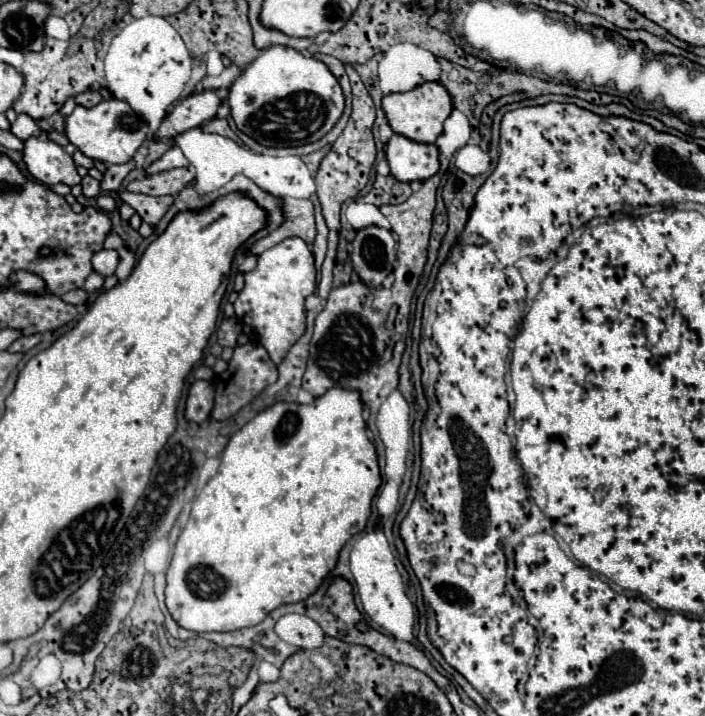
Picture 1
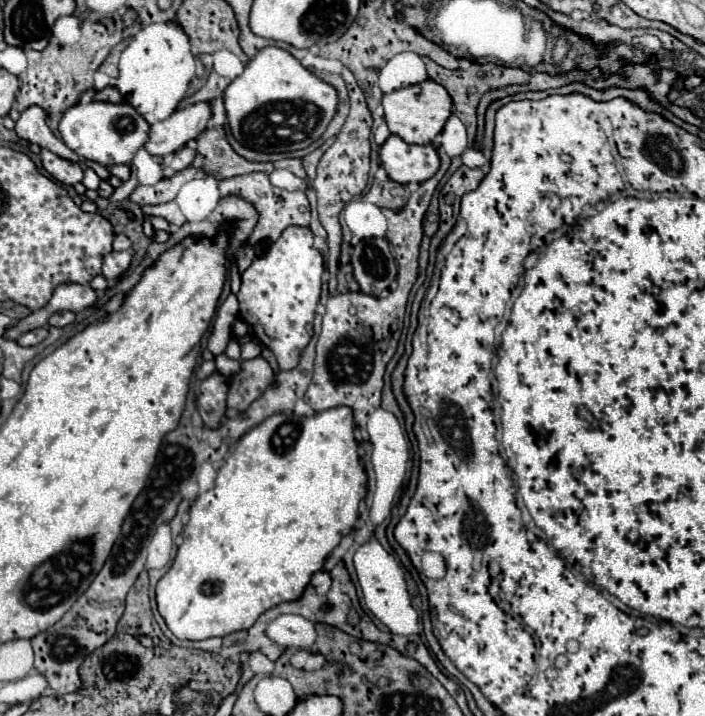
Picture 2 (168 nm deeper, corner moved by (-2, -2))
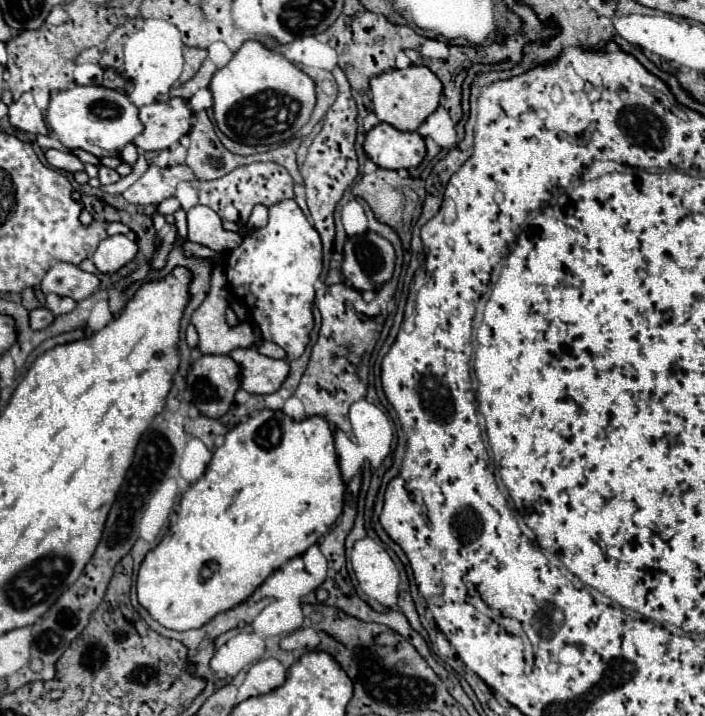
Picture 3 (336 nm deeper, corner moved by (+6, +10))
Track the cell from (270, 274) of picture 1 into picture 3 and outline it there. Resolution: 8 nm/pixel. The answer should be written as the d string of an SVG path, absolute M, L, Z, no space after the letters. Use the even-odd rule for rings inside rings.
M294 199L270 207L268 225L246 233L244 241L230 251L224 273L234 297L250 309L250 319L260 327L264 339L280 345L288 353L288 361L298 359L314 327L312 303L314 283L322 273L322 241Z

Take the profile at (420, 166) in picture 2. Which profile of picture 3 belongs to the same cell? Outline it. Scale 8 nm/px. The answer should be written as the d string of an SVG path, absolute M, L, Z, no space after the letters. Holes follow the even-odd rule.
M378 123L366 133L366 155L382 169L418 167L426 155L424 139L418 133L404 133L388 123Z

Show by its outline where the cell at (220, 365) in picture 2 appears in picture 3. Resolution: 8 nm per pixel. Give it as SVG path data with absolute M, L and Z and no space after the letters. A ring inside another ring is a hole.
M254 347L252 351L236 349L230 353L230 357L242 365L241 387L252 395L268 395L278 391L282 381L290 373L288 361L278 361L278 359L260 355Z

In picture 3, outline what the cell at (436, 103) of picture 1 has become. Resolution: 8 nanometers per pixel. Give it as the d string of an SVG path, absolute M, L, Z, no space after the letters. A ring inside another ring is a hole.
M410 65L406 69L392 69L390 73L386 71L382 75L376 75L370 81L370 89L374 113L380 121L390 123L398 131L416 131L422 121L436 111L442 95L440 79L424 65Z

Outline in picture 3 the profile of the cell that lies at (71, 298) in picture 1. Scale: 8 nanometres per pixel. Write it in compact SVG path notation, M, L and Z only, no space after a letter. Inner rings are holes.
M58 263L54 265L42 279L42 293L56 293L60 297L72 297L74 301L82 301L90 297L100 285L100 279L92 273L82 271L78 265Z

